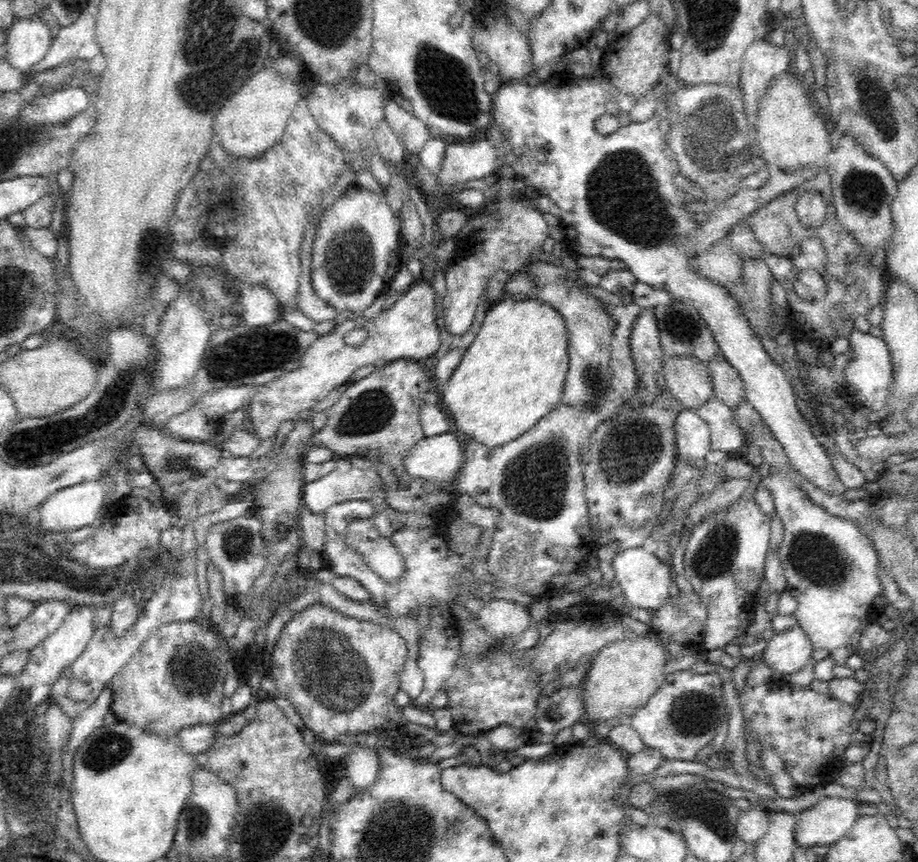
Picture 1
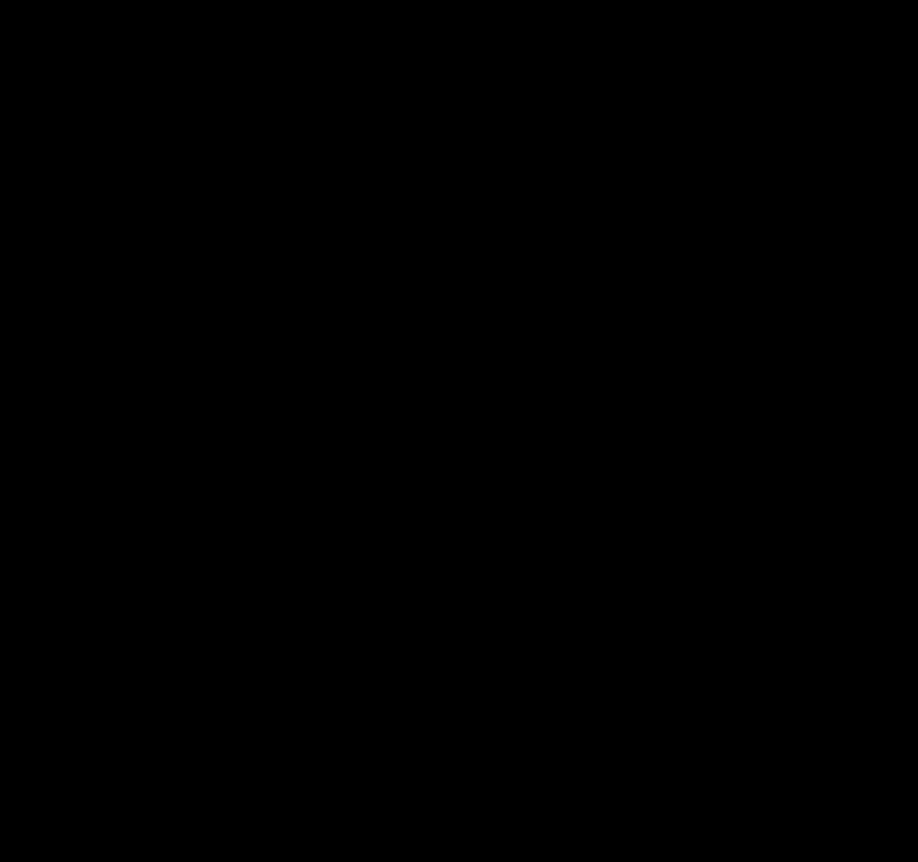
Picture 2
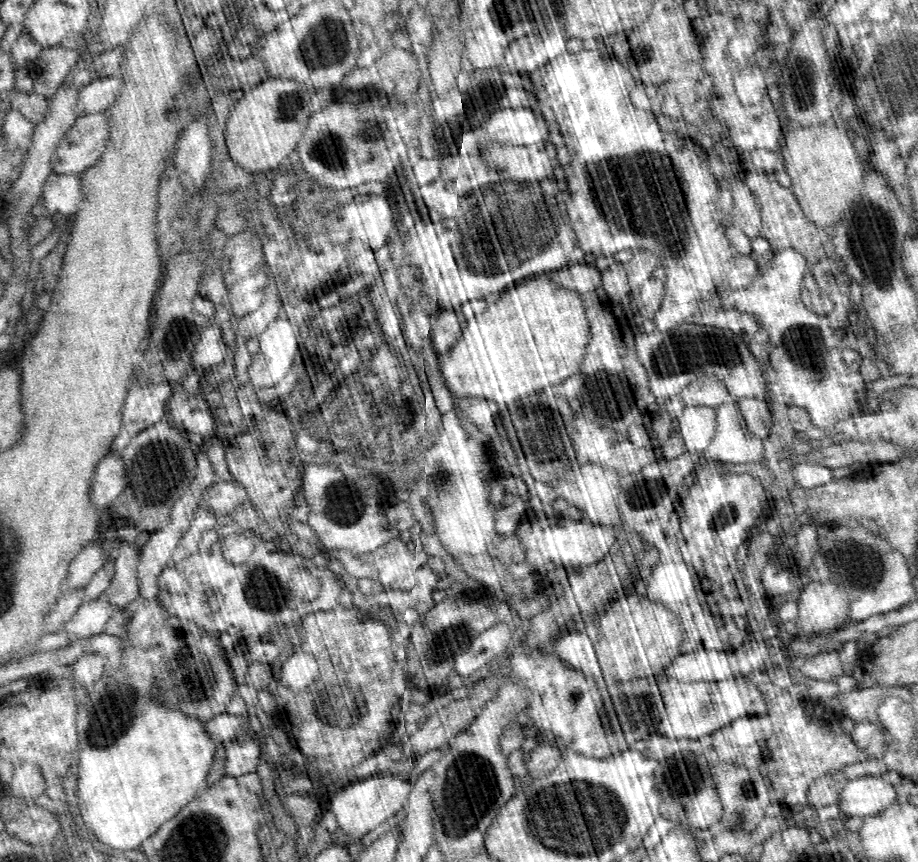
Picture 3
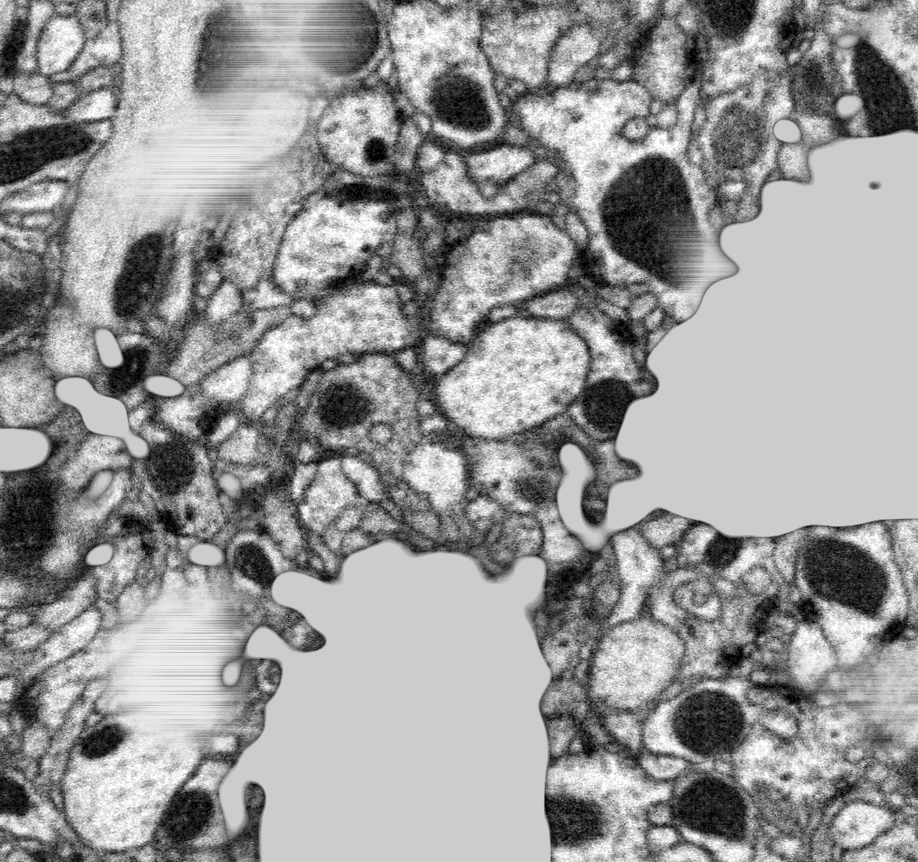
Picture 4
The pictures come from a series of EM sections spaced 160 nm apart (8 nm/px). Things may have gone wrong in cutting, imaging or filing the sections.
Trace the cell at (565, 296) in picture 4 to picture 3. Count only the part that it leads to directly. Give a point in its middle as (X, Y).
(581, 278)

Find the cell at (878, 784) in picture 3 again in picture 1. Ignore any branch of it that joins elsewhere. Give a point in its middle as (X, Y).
(822, 825)

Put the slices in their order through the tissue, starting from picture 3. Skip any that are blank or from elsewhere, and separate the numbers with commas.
3, 4, 1

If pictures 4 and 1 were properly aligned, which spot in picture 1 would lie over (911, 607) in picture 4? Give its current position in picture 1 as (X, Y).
(892, 595)

